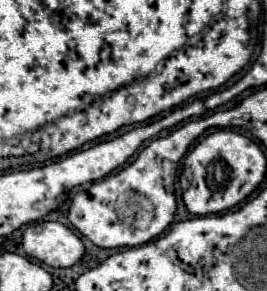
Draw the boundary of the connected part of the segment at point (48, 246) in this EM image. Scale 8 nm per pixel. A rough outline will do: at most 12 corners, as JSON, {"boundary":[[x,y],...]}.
{"boundary":[[56,221],[28,225],[22,247],[48,267],[72,267],[80,237]]}

